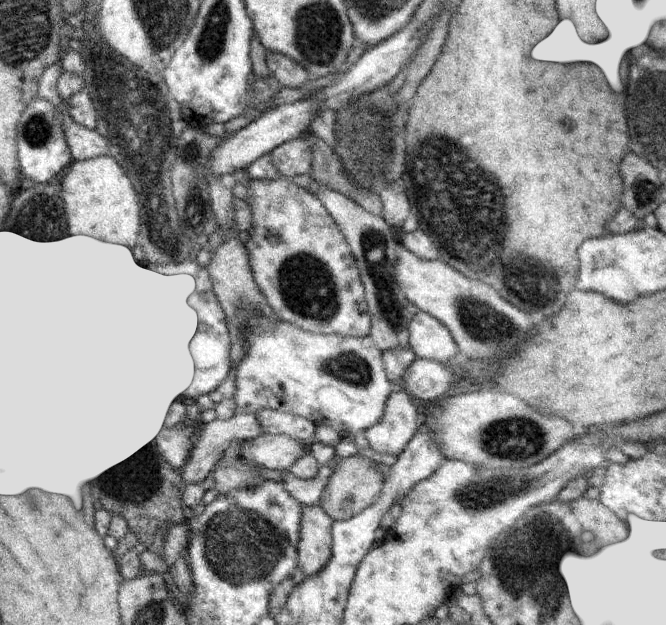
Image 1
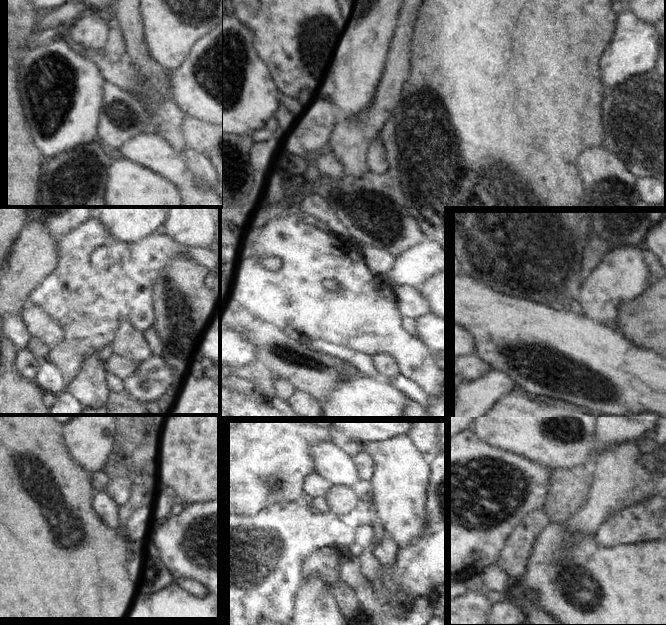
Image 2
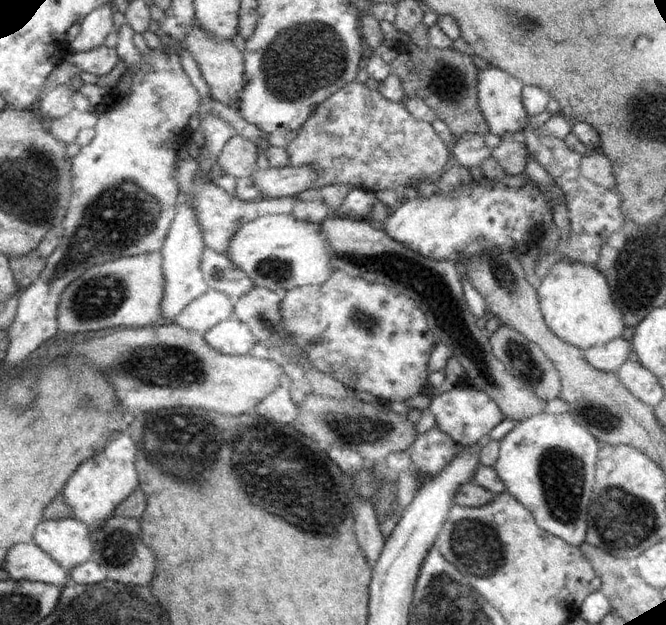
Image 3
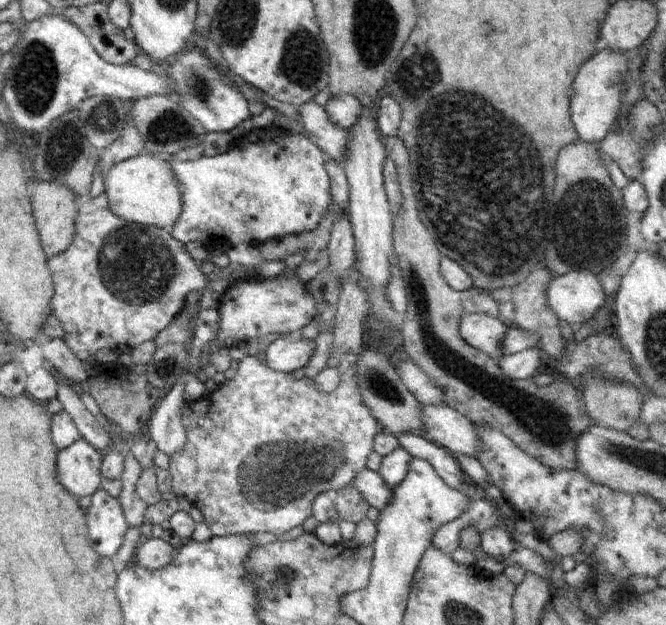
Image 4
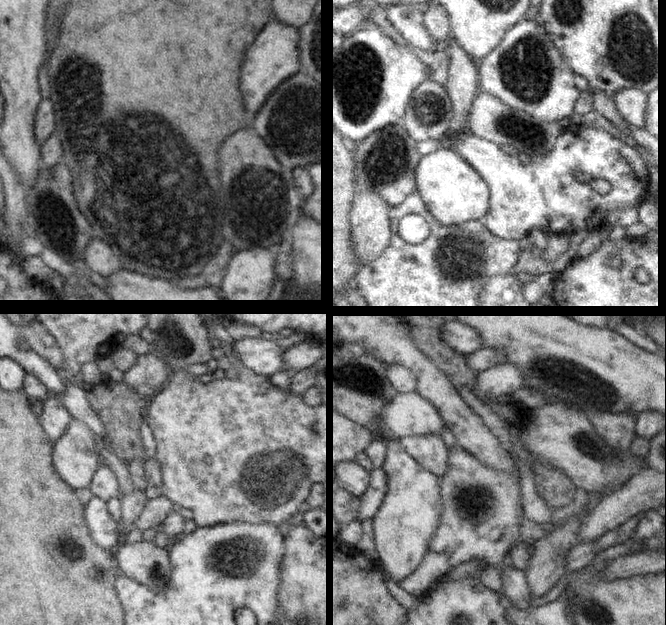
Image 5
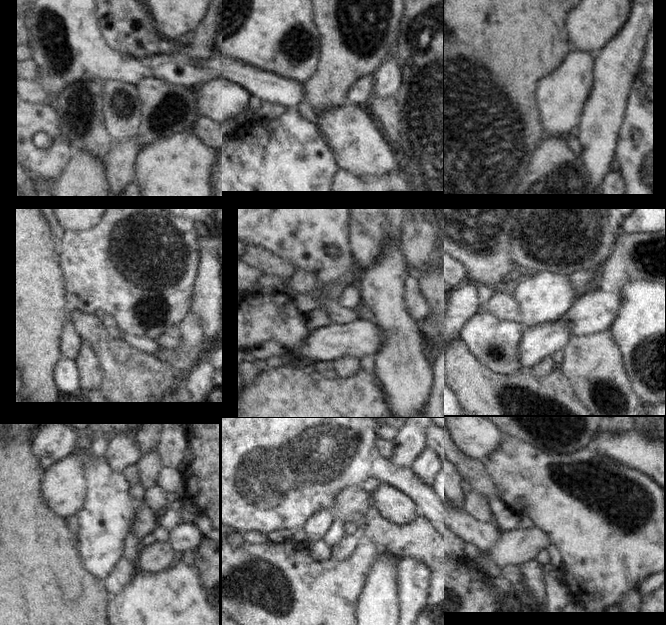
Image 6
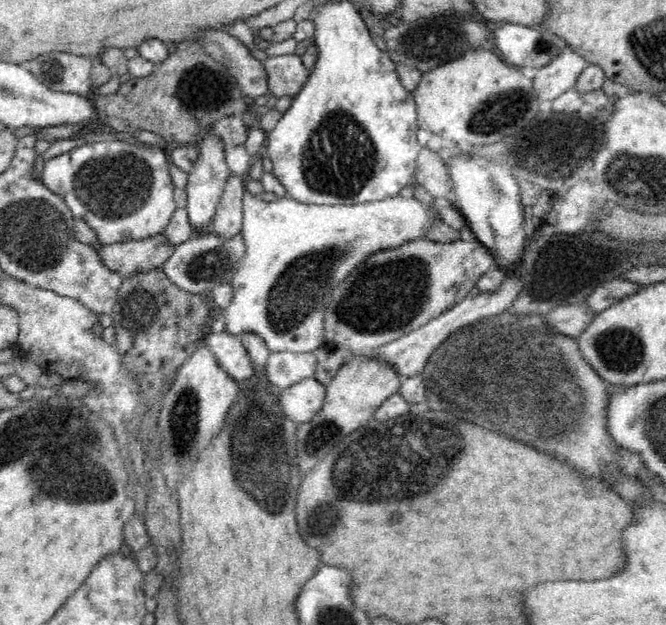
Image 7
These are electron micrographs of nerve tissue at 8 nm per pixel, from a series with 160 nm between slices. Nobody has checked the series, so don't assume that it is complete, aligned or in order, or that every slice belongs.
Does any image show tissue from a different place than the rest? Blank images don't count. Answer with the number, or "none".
none

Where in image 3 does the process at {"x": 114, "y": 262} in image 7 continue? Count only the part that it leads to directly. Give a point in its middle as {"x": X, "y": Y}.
{"x": 219, "y": 61}

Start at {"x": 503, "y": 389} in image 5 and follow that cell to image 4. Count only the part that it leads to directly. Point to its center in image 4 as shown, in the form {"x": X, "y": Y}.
{"x": 522, "y": 366}

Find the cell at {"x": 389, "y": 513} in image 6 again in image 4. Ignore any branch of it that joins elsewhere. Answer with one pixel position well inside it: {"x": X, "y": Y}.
{"x": 368, "y": 482}

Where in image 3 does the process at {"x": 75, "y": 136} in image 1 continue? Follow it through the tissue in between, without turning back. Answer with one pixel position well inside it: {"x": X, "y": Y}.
{"x": 610, "y": 357}

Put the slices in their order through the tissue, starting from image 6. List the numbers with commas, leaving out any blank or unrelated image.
6, 4, 5, 2, 3, 1, 7

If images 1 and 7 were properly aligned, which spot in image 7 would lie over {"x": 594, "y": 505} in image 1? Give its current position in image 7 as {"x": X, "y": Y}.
{"x": 103, "y": 541}

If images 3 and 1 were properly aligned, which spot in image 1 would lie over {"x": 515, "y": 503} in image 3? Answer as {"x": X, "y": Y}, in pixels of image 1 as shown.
{"x": 258, "y": 60}

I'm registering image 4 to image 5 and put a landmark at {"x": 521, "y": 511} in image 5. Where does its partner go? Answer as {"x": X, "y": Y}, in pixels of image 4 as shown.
{"x": 523, "y": 508}

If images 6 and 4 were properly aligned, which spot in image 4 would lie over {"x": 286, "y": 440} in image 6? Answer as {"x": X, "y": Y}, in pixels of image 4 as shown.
{"x": 287, "y": 439}

